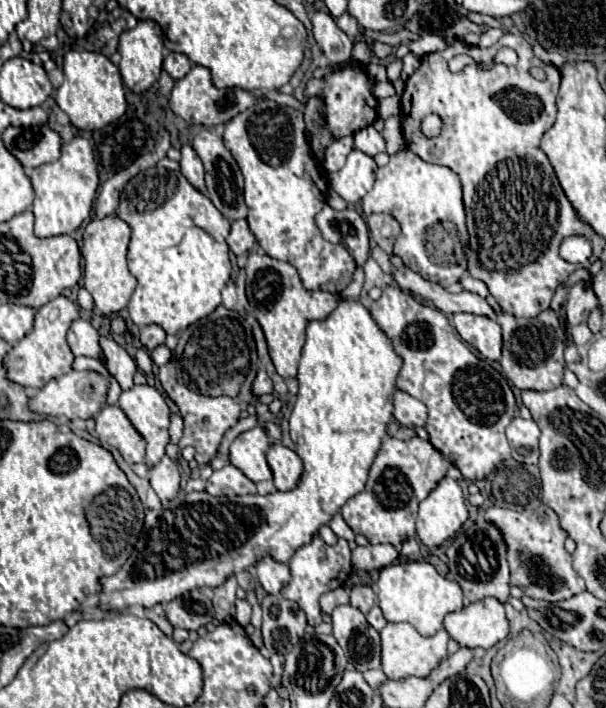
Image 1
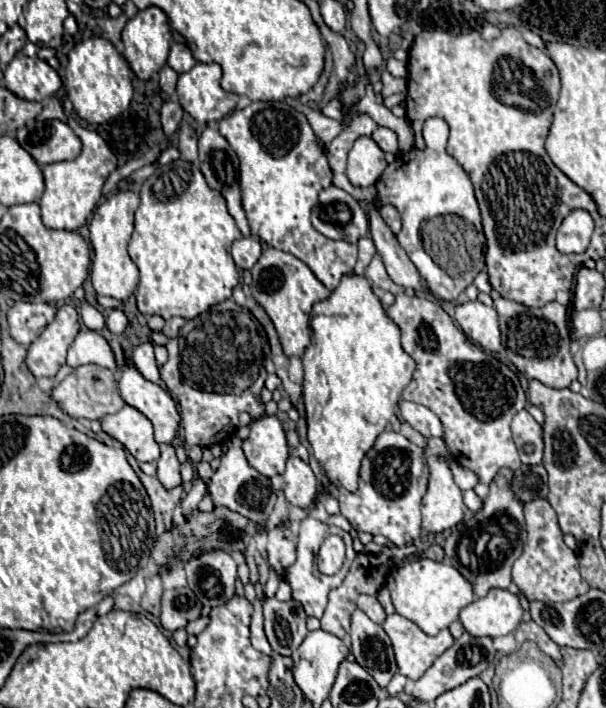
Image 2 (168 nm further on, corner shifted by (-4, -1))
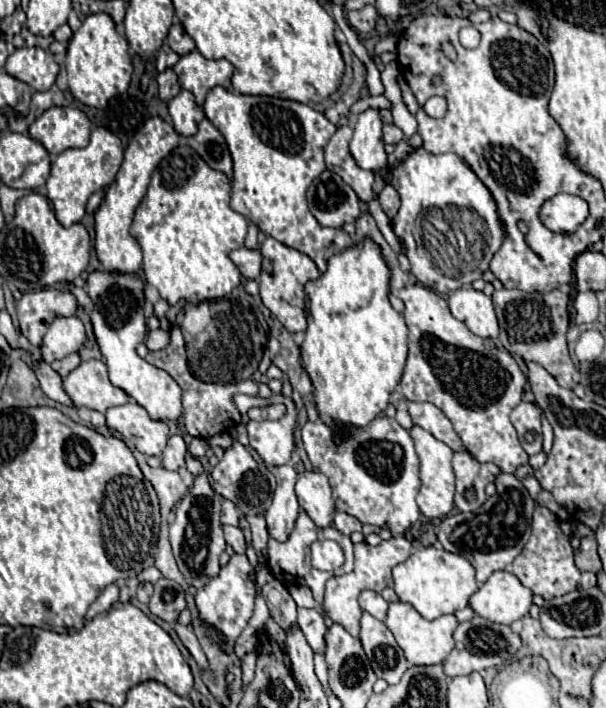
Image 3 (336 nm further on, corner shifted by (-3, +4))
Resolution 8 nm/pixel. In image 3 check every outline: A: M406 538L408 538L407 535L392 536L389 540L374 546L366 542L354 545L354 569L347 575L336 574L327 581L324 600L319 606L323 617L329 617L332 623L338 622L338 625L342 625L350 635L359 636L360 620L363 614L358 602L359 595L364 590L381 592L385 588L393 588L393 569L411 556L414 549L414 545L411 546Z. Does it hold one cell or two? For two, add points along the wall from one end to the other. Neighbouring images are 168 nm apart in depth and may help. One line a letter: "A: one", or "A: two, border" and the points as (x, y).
A: one

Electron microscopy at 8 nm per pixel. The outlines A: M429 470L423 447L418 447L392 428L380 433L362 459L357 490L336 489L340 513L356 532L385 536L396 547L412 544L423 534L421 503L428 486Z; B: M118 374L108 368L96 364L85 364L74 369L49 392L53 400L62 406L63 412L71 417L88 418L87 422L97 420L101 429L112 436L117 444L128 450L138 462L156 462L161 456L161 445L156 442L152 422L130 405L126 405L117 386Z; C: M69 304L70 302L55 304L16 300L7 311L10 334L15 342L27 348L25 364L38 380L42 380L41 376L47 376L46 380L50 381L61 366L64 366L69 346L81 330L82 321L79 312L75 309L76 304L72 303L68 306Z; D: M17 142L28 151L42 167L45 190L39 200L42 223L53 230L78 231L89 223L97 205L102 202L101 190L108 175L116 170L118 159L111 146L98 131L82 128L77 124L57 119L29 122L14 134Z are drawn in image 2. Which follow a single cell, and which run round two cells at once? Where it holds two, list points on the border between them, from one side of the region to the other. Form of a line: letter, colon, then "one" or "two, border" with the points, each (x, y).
A: one
B: two, border (125, 405), (111, 413), (98, 420)
C: two, border (58, 304), (53, 319), (27, 348)
D: two, border (72, 124), (73, 131), (81, 141), (80, 153), (69, 160), (46, 163), (42, 167)

